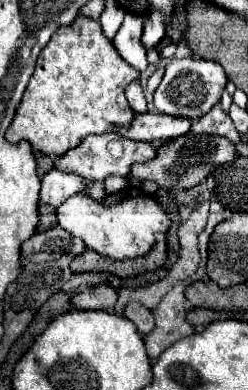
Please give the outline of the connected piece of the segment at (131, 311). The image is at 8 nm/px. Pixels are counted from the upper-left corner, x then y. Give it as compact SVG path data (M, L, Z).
M127 305L127 307L125 307L125 317L135 323L137 331L139 331L141 335L147 335L147 333L153 329L153 325L155 325L151 311L145 309L143 305L139 305L139 311L137 311L133 305Z

